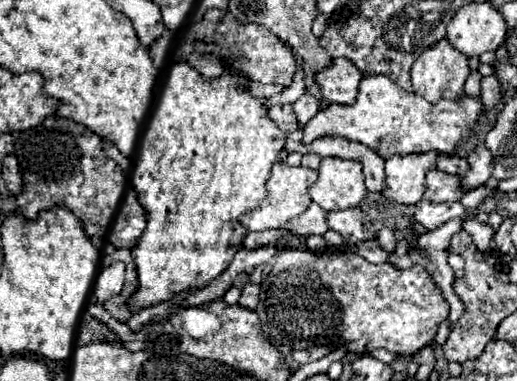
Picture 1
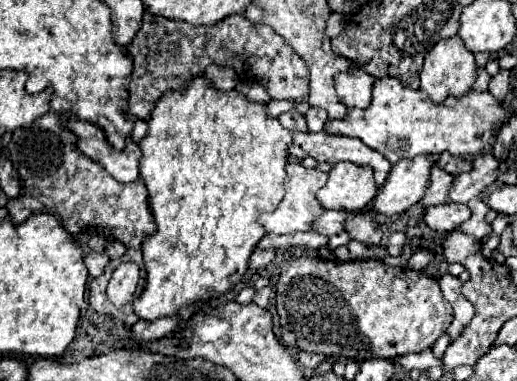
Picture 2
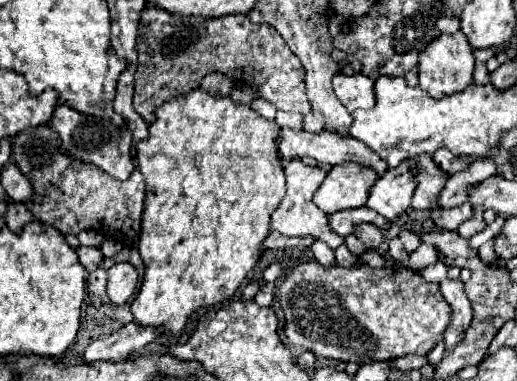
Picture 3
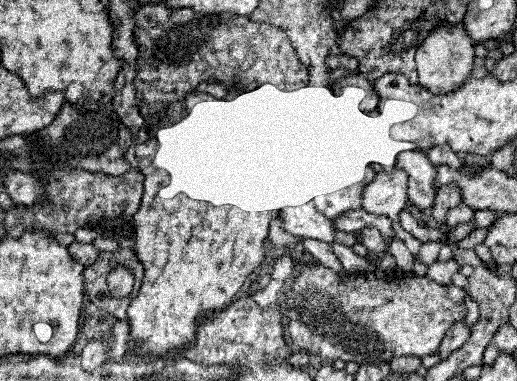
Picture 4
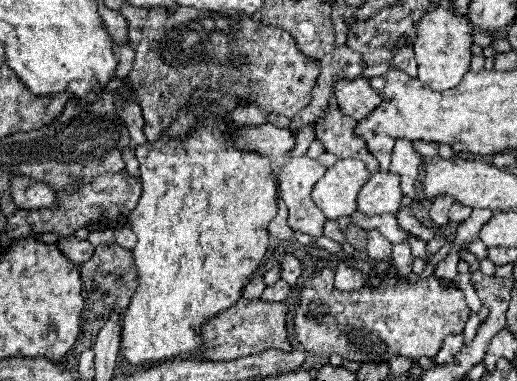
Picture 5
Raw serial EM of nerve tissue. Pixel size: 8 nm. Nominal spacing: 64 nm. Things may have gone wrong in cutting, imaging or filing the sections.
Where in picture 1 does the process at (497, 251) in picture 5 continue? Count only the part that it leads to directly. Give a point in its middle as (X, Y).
(504, 235)

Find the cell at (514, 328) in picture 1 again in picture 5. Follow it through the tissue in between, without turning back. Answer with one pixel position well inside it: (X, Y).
(504, 346)

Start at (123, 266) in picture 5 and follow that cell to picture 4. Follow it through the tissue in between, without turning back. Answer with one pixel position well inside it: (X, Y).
(95, 275)

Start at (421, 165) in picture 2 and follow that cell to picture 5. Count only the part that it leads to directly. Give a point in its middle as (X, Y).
(381, 195)

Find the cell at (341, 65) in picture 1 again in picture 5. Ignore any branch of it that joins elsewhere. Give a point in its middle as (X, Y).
(356, 100)

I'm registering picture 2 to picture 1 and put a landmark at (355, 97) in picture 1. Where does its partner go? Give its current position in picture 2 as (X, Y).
(366, 100)

